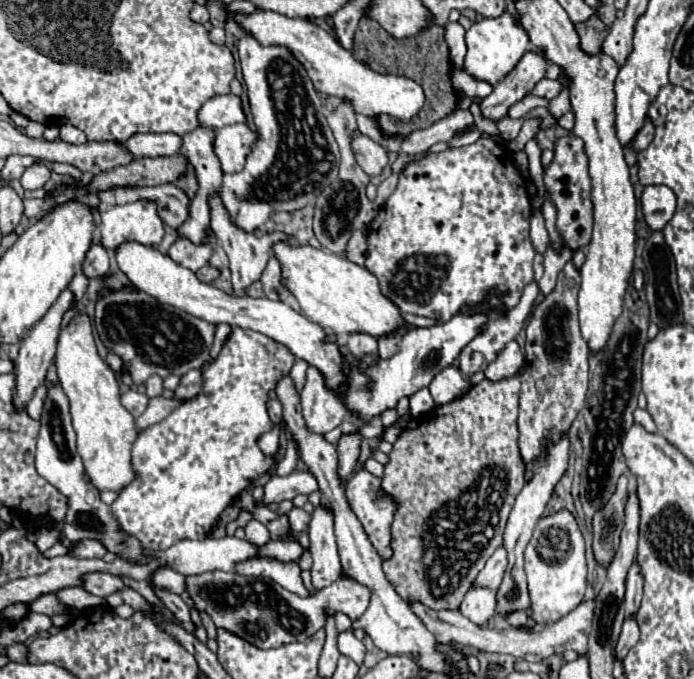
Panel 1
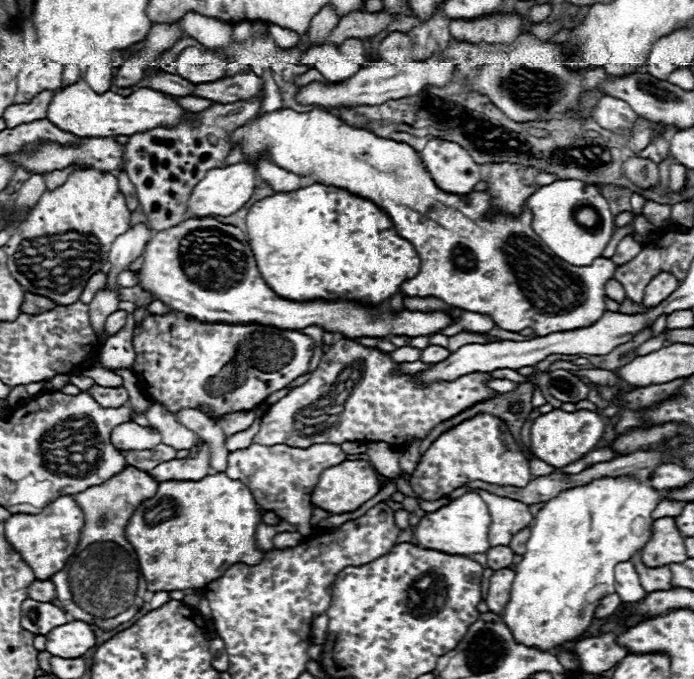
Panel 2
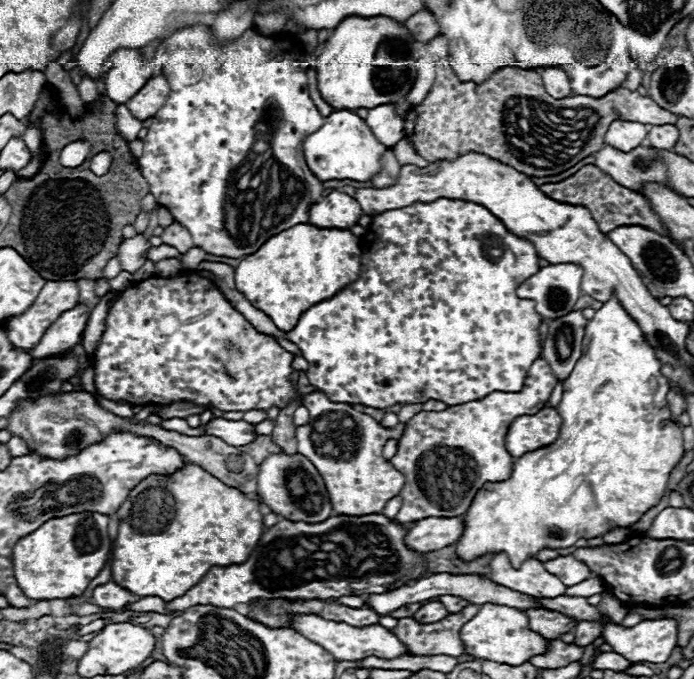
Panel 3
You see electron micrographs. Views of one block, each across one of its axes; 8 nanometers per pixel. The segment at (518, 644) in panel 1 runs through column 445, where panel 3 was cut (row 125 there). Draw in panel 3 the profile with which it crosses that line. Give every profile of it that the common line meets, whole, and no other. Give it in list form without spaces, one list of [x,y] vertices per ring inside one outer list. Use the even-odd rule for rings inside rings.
[[[616,120],[610,124],[606,136],[604,136],[604,144],[622,150],[622,152],[630,152],[632,148],[640,146],[642,140],[646,138],[648,130],[644,124],[640,122],[626,122],[626,120]]]

